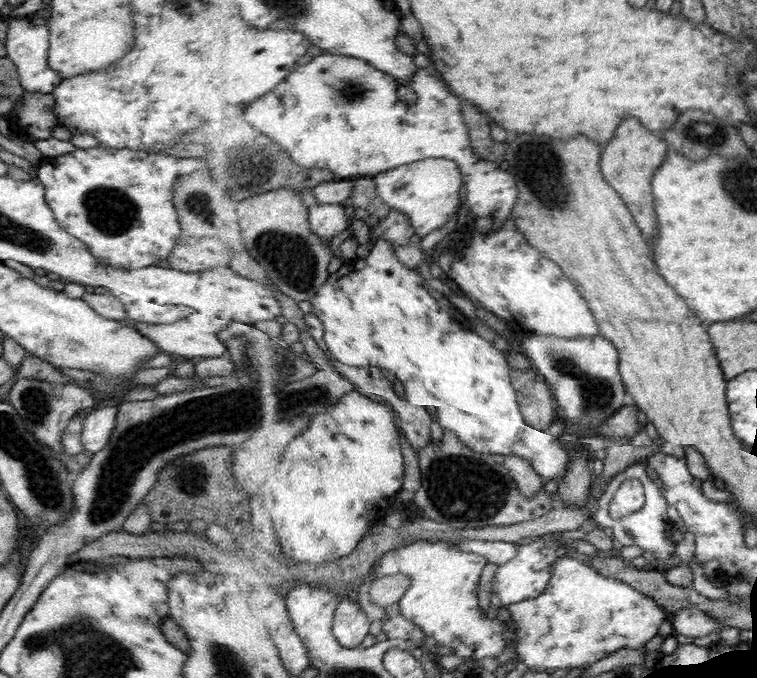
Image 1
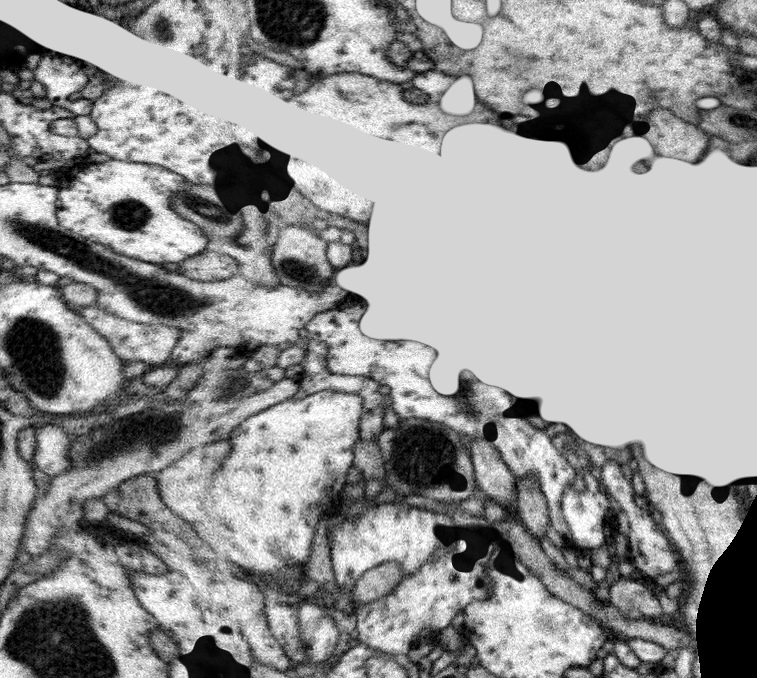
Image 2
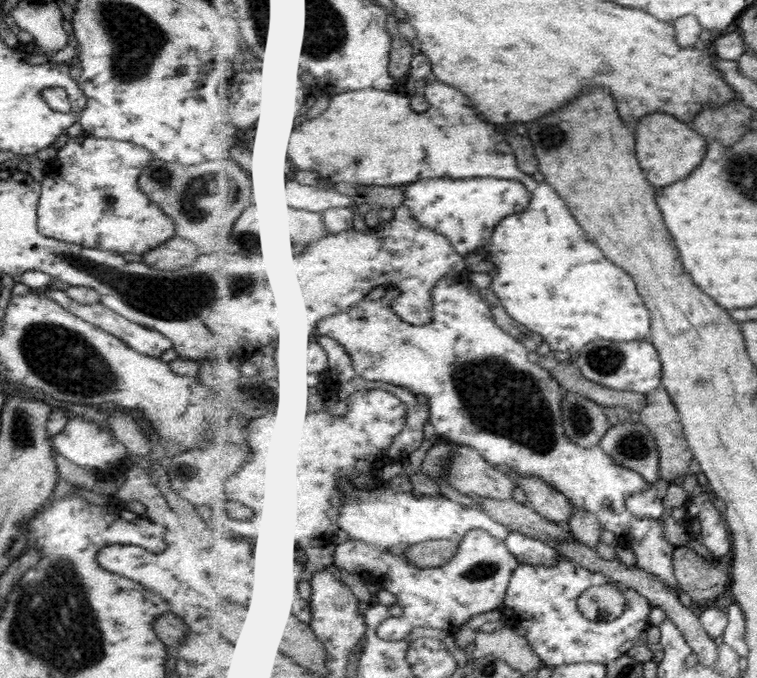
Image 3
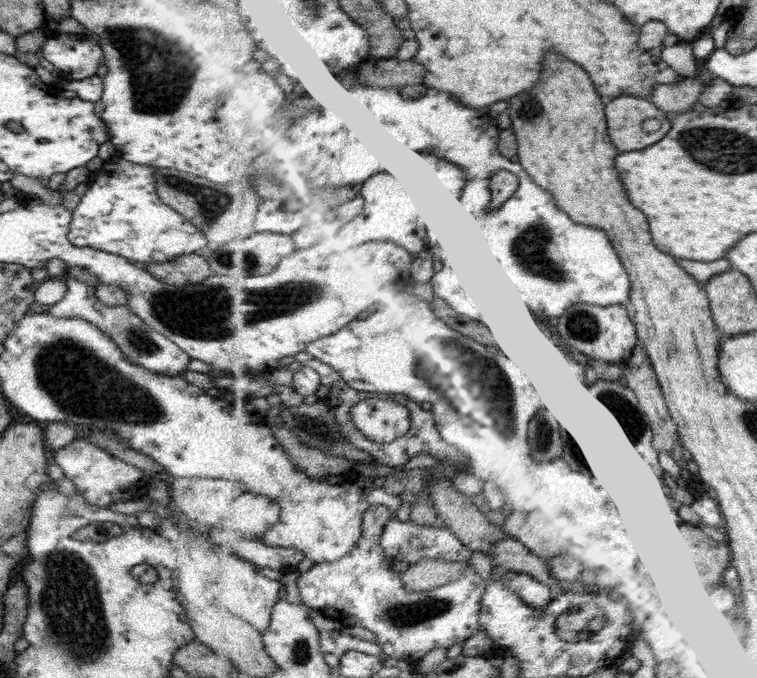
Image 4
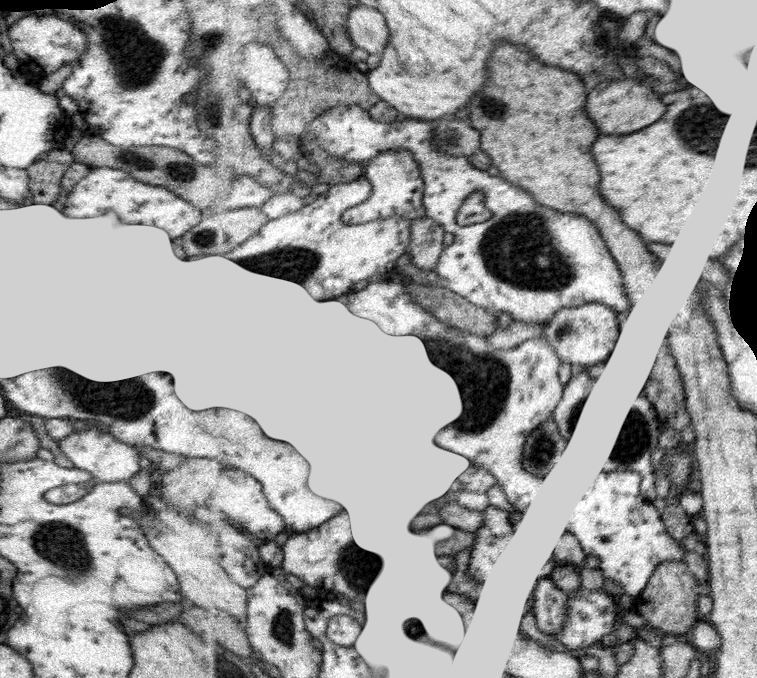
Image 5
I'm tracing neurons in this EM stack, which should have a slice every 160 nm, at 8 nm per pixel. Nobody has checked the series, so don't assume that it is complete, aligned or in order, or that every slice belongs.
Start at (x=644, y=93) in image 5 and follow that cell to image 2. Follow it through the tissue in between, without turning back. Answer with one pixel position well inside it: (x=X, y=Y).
(x=672, y=143)

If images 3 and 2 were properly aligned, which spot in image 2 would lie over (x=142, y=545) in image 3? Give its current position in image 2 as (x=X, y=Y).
(x=141, y=561)

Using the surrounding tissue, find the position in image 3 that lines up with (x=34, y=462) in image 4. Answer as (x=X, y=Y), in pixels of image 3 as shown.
(x=31, y=444)

